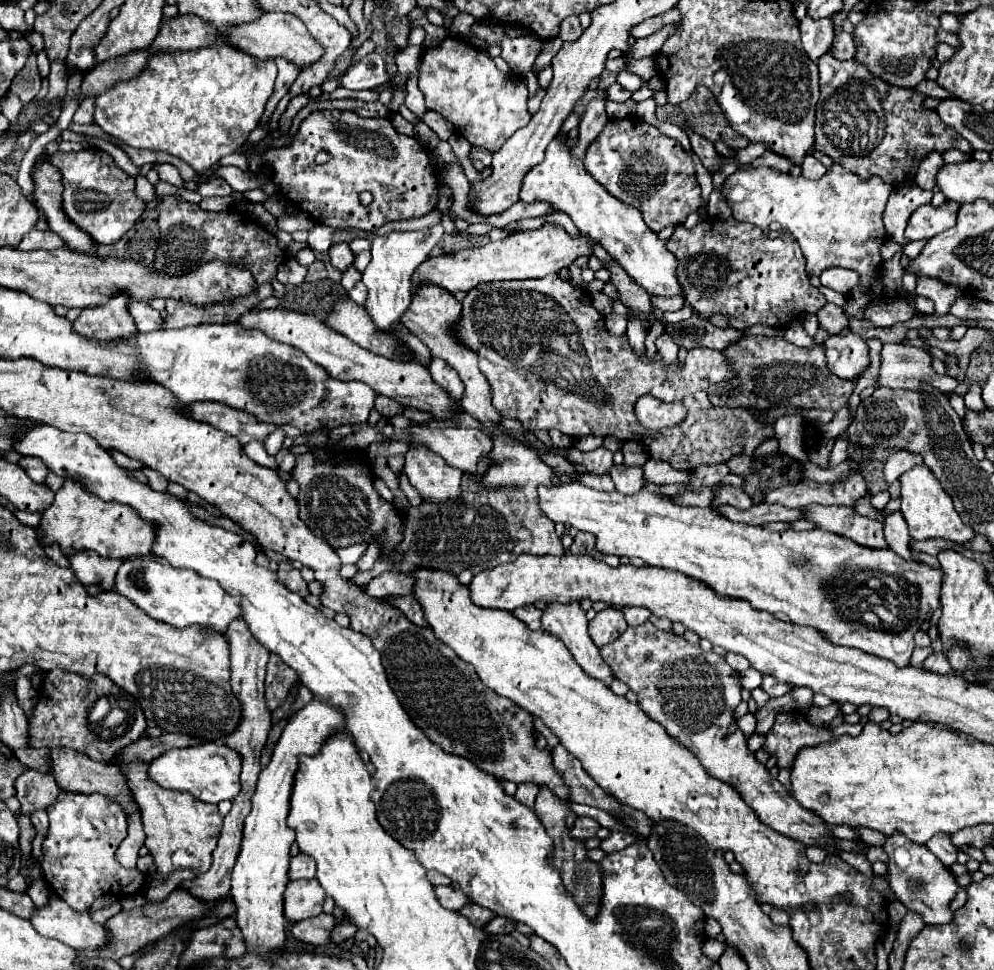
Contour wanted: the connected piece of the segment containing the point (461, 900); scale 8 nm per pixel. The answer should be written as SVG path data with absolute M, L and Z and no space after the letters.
M437 885L435 887L435 895L437 895L437 899L439 899L439 903L443 907L453 909L453 911L459 911L463 905L469 903L467 895L457 887L441 887L441 885Z

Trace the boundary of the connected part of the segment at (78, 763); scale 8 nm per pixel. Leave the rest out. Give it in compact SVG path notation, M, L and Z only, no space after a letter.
M53 749L51 751L51 773L59 781L63 791L71 791L71 793L99 793L99 795L105 795L107 799L119 803L121 809L125 811L125 815L139 813L139 805L135 803L133 791L127 785L125 771L123 771L123 767L119 767L115 763L99 763L99 761L83 757L81 753L75 753L71 749L63 749L63 751L61 749Z

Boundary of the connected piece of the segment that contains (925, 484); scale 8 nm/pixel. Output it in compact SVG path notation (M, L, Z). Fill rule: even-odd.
M915 465L913 469L905 471L899 477L899 483L901 483L901 513L909 525L909 535L913 539L941 537L953 543L971 541L971 537L975 535L973 529L965 527L965 523L961 521L959 513L953 507L951 497L947 497L947 493L939 485L939 481L935 481L935 475L931 473L931 469L927 469L927 465Z

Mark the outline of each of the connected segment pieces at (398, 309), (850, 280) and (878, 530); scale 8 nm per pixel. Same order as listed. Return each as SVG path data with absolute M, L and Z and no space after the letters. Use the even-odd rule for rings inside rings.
M435 225L427 231L391 231L387 235L375 235L357 228L345 228L344 231L353 234L358 238L371 241L371 263L363 271L363 283L367 287L367 301L365 311L371 315L375 329L381 333L389 333L397 341L395 357L401 361L413 361L413 351L407 347L405 339L395 333L393 325L401 323L401 317L411 305L411 273L431 257L433 247L439 245L444 229L441 225Z
M829 267L819 275L819 279L821 279L823 287L829 287L843 295L861 285L859 273L855 273L851 269L843 269L843 267Z
M807 505L803 509L803 519L813 521L819 529L849 537L851 541L865 547L887 547L883 539L883 523L861 517L853 507L845 505Z

